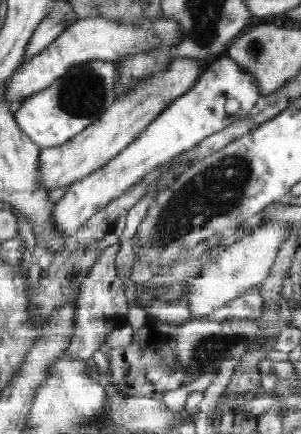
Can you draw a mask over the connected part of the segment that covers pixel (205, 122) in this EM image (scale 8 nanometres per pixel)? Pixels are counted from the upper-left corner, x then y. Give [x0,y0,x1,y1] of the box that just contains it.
[53,55,261,235]

